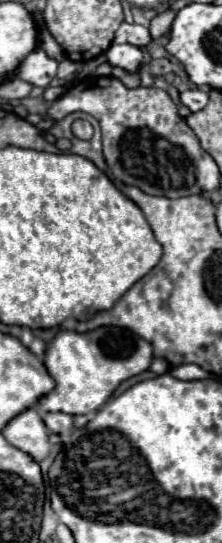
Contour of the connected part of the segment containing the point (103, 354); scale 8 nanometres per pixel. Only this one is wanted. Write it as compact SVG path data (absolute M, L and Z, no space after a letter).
M98 327L88 333L62 329L56 333L56 337L50 341L50 345L46 345L46 357L44 357L44 367L48 369L56 387L52 389L52 393L42 395L36 403L36 407L40 411L60 411L60 413L68 413L68 415L86 415L86 413L98 411L108 401L108 397L114 393L118 383L146 371L150 367L150 363L152 363L152 345L148 341L142 341L142 337L138 337L136 333L132 333L128 329Z

